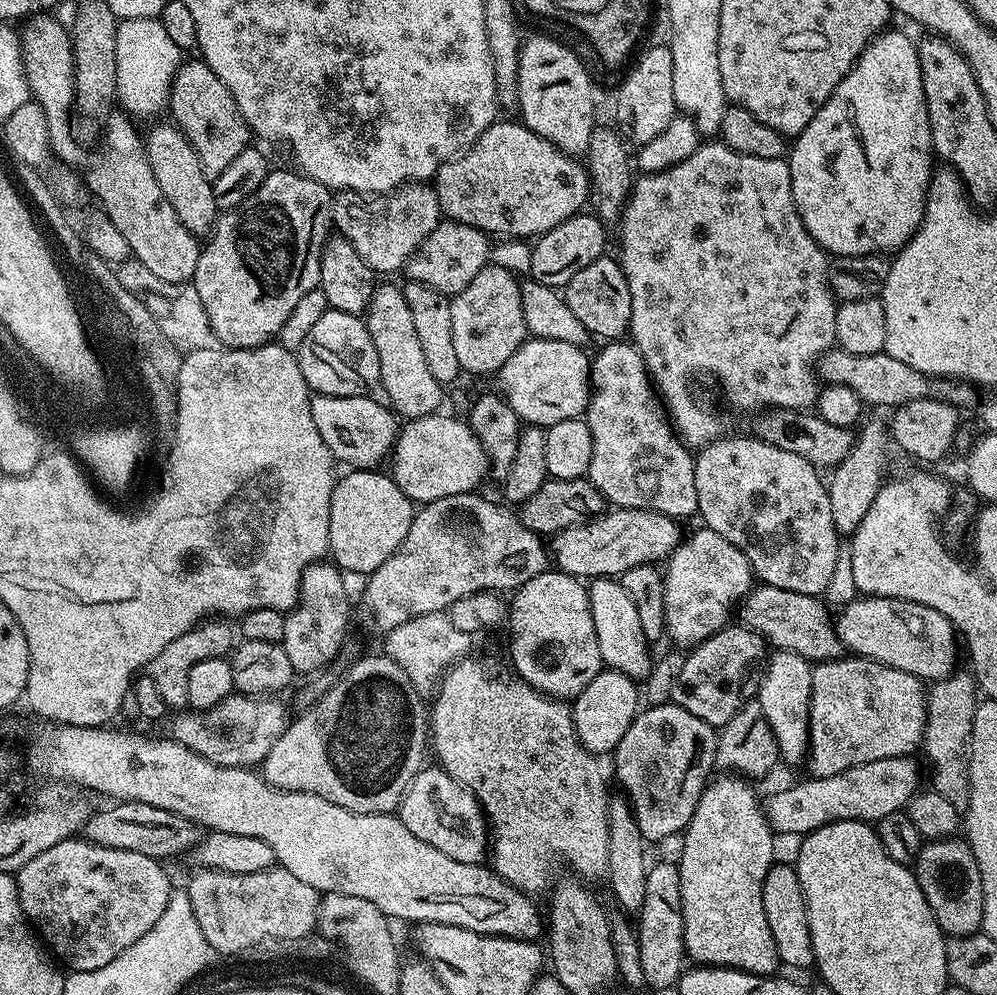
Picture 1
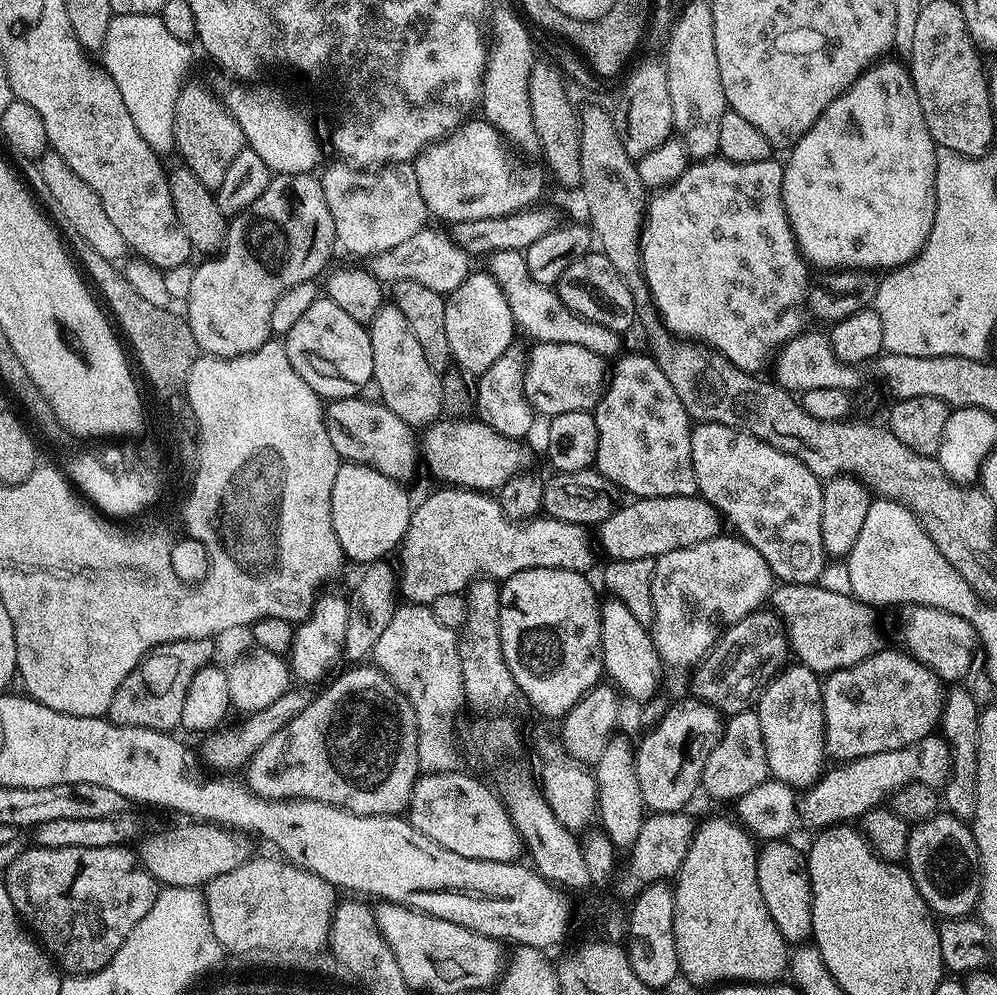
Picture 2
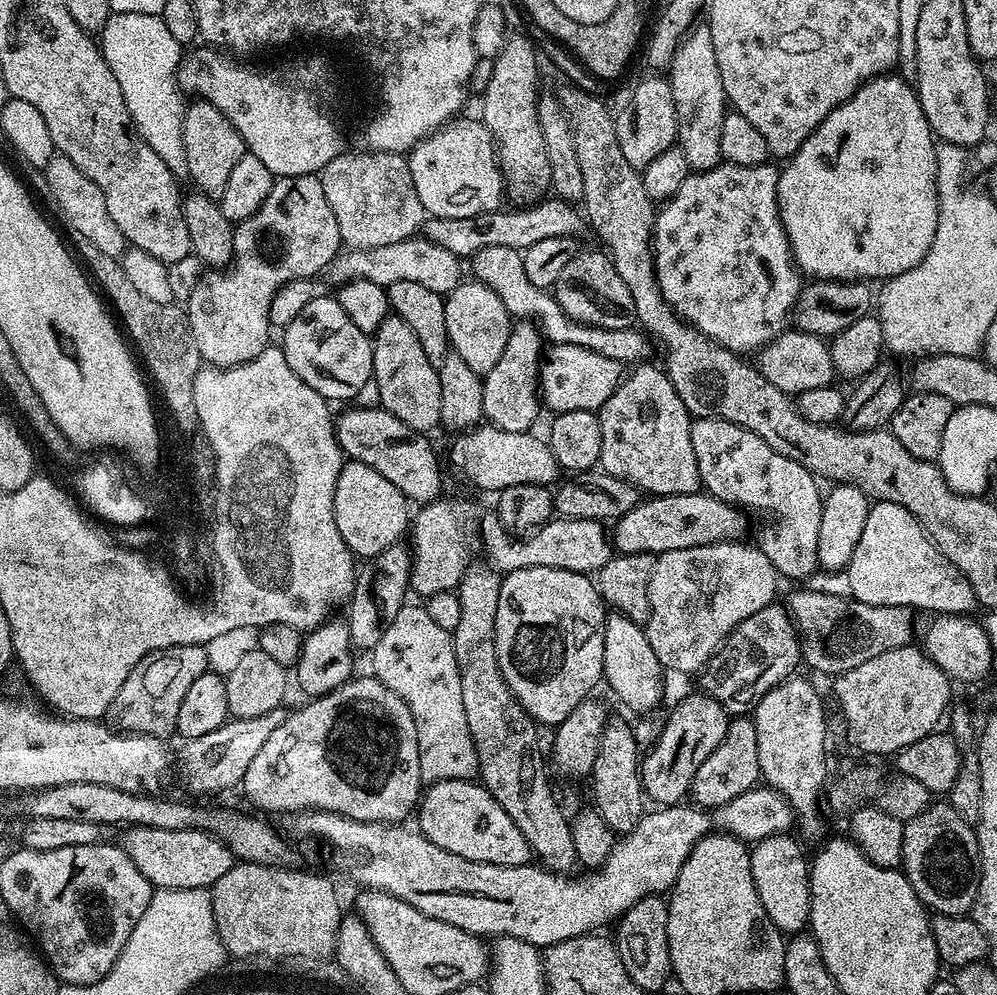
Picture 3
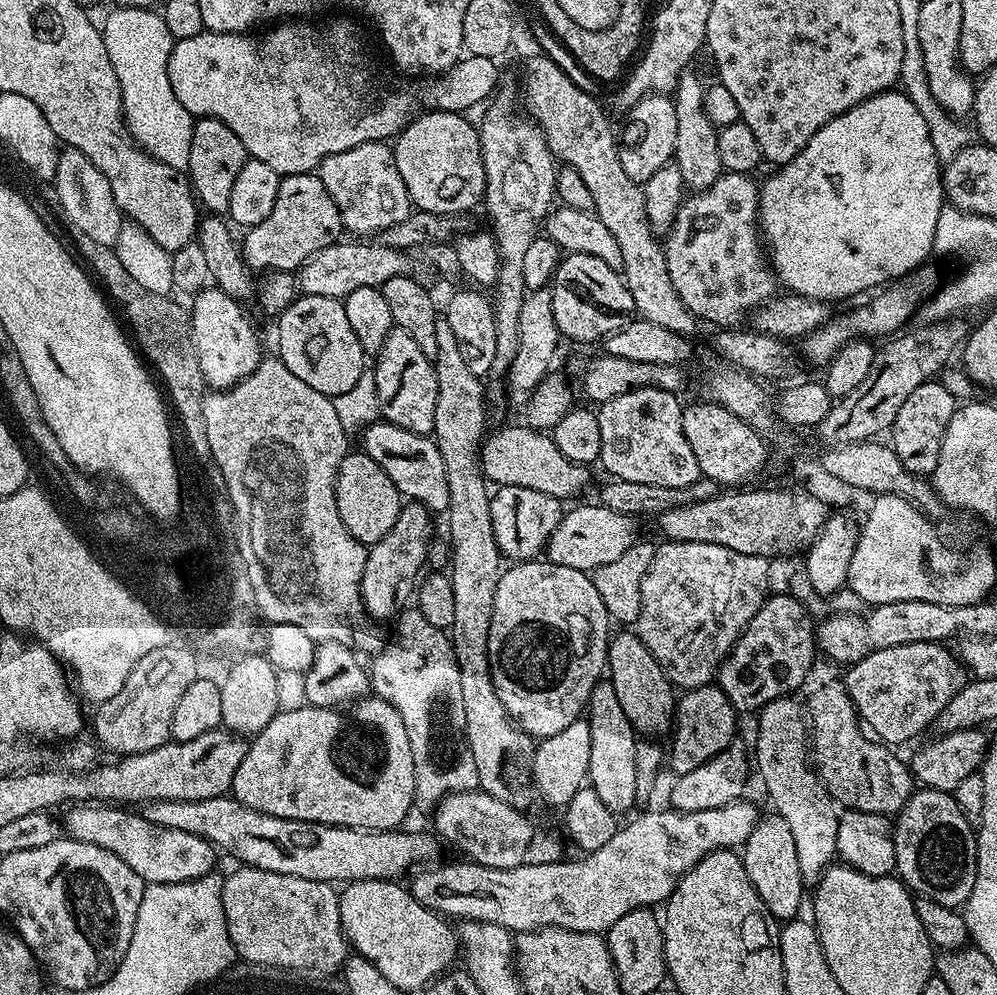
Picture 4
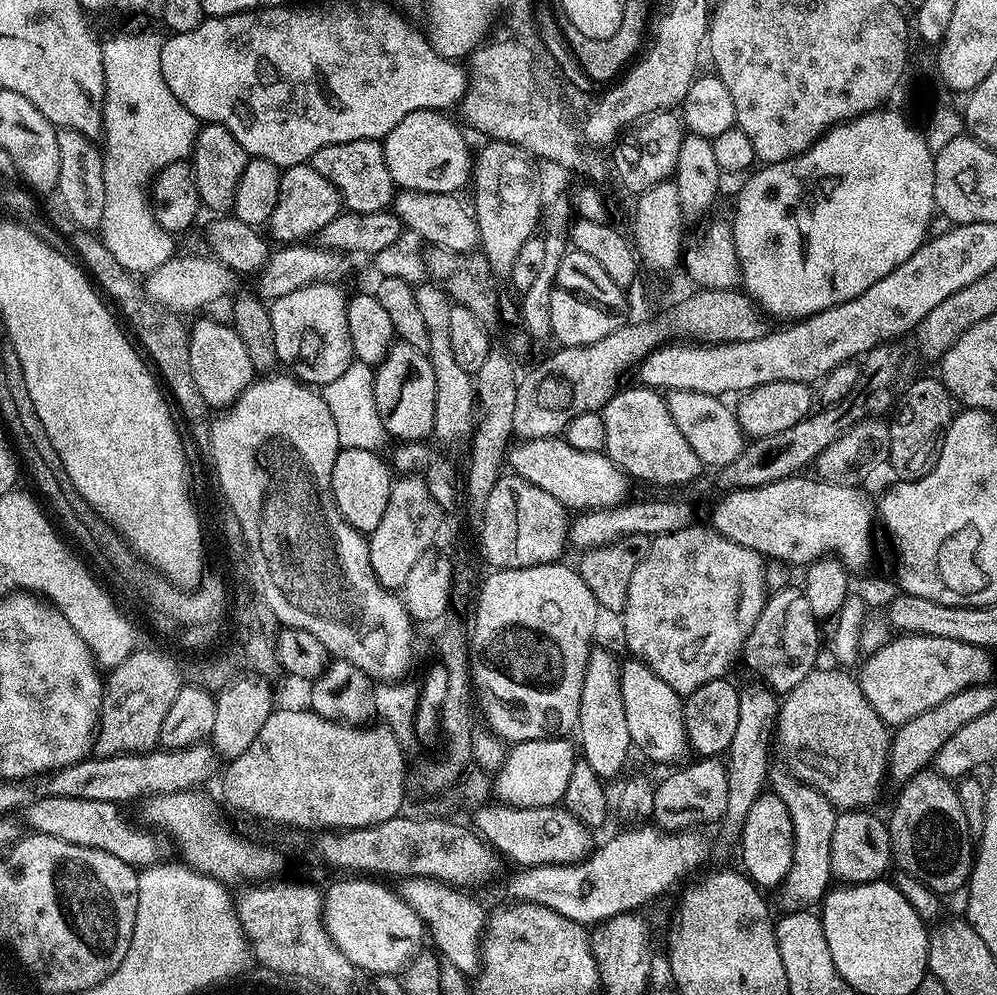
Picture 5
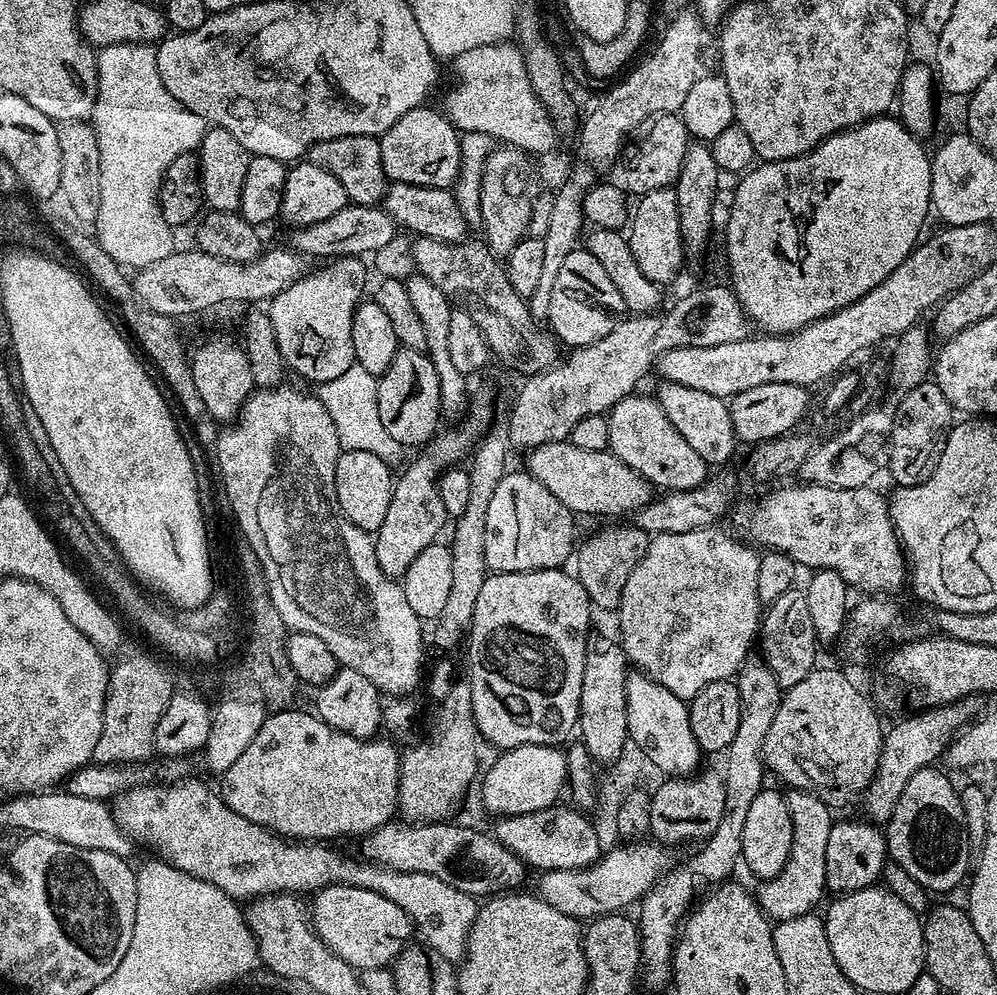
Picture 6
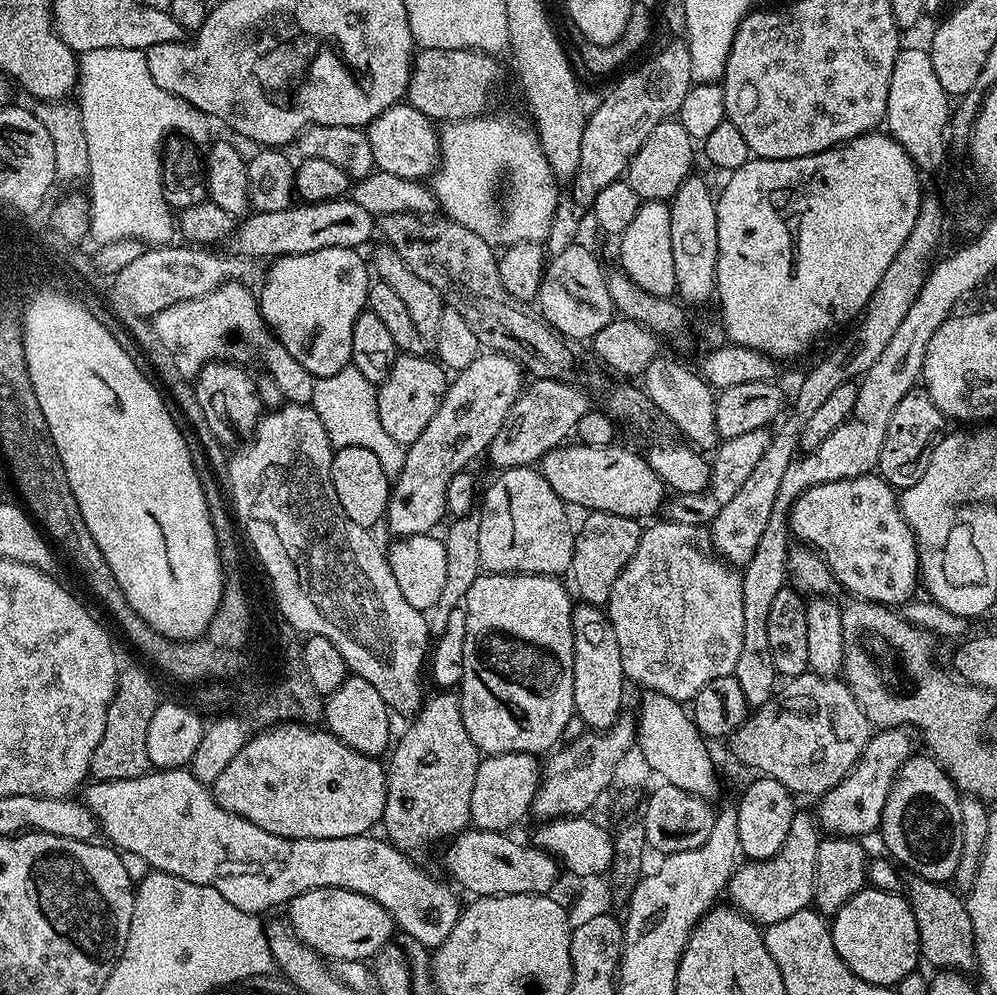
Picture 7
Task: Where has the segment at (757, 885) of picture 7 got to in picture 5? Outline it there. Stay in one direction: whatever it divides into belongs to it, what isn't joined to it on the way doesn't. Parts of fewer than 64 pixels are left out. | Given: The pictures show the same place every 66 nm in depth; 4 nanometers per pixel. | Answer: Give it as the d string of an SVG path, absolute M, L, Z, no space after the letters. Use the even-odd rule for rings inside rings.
M773 767L770 772L770 788L790 810L792 829L796 832L792 866L782 885L782 892L788 895L791 905L806 908L821 903L830 890L833 875L830 866L830 842L834 835L837 809L818 790L803 784L791 771Z

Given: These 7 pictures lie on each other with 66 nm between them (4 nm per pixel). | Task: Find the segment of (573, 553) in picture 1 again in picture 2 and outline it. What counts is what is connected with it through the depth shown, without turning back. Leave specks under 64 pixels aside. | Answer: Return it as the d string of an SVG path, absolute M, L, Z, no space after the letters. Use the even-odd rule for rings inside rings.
M659 496L658 498L636 498L625 508L617 507L598 526L600 548L609 561L632 558L653 558L670 554L670 550L682 550L698 542L706 542L721 535L722 518L716 508L695 496Z

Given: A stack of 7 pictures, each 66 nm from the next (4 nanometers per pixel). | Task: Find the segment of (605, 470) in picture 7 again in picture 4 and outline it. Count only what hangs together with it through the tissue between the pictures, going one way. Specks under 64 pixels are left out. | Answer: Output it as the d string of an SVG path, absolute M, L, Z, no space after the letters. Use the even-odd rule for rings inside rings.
M531 426L504 428L483 441L480 450L480 467L493 485L526 486L542 494L550 494L555 500L567 502L588 484L589 469L582 464L570 462L558 446L554 446L551 435Z

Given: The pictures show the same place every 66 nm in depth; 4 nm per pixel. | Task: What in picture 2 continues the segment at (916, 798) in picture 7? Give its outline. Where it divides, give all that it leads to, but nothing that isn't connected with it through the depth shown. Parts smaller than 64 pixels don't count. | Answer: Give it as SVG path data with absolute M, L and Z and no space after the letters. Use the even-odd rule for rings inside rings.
M942 814L915 825L908 834L906 867L918 886L918 894L922 894L937 917L958 920L971 917L977 911L980 903L980 855L978 846L972 840L972 829L965 821L951 814Z

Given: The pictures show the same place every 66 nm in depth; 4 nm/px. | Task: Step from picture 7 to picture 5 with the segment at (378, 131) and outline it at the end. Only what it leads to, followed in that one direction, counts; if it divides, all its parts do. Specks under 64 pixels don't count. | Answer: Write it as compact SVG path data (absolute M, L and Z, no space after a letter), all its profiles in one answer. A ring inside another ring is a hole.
M431 108L414 110L414 114L406 114L406 118L402 118L402 122L398 122L398 126L384 137L386 166L397 189L450 195L459 193L459 188L469 187L474 156L471 151L468 153L465 129L460 129L448 116L451 115Z

